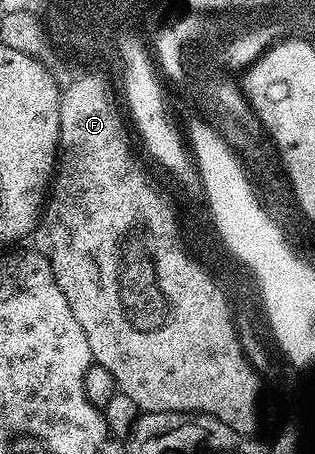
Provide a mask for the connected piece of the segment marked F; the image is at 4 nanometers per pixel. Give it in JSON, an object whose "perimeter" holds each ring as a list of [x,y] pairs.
{"perimeter":[[[80,75],[68,84],[63,84],[60,92],[60,108],[58,109],[60,122],[60,141],[58,144],[58,158],[56,170],[46,196],[46,202],[40,213],[40,221],[34,232],[35,250],[50,261],[50,269],[54,273],[54,281],[58,281],[58,289],[62,289],[70,310],[74,313],[74,321],[82,325],[82,333],[86,333],[86,341],[90,341],[90,353],[94,363],[102,366],[116,382],[116,391],[130,397],[134,405],[141,412],[146,411],[190,411],[202,415],[213,415],[218,421],[230,425],[242,436],[248,437],[256,427],[256,406],[262,403],[262,384],[260,376],[248,363],[247,359],[240,359],[239,348],[232,336],[232,329],[225,314],[224,302],[216,287],[209,283],[200,271],[195,270],[188,259],[175,250],[175,239],[171,236],[171,218],[165,216],[169,196],[164,196],[152,184],[146,168],[140,164],[138,156],[132,152],[128,144],[128,131],[124,128],[124,119],[120,116],[120,107],[116,104],[116,95],[108,84],[104,75]]]}

